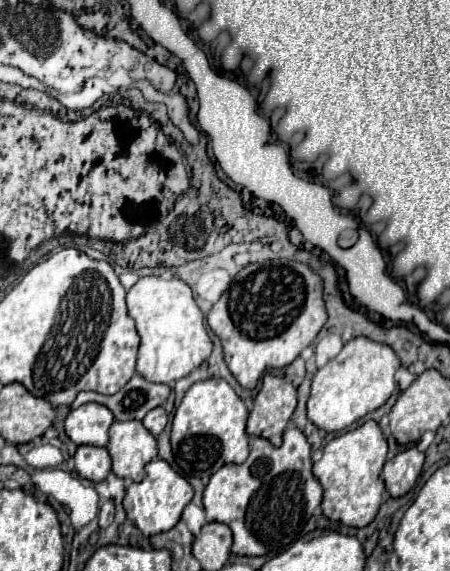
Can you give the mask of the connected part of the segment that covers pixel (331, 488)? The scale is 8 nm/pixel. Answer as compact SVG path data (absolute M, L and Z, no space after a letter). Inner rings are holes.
M368 420L356 430L350 430L326 444L320 462L312 468L312 474L324 488L322 512L326 518L354 528L368 526L376 518L384 492L380 472L386 462L386 452L386 438L374 420Z

